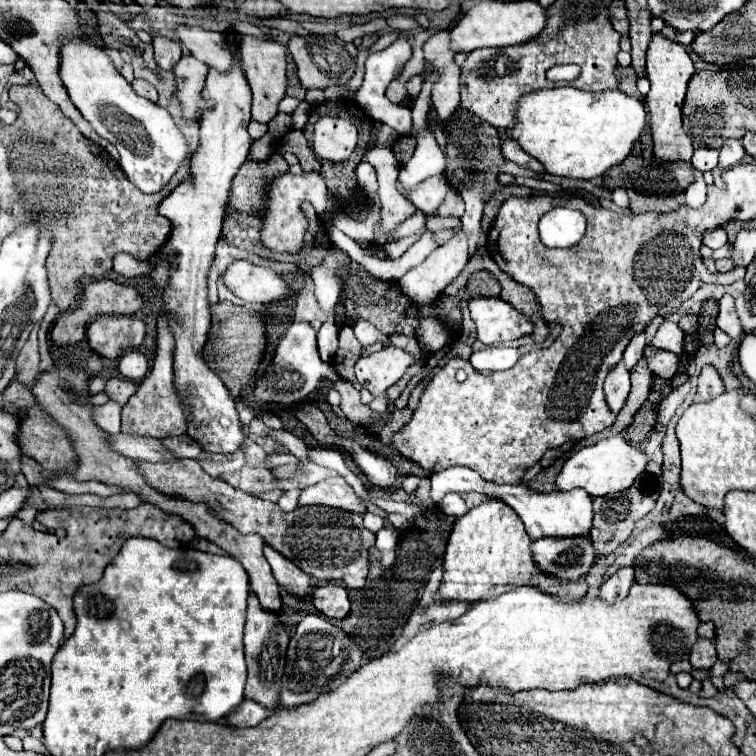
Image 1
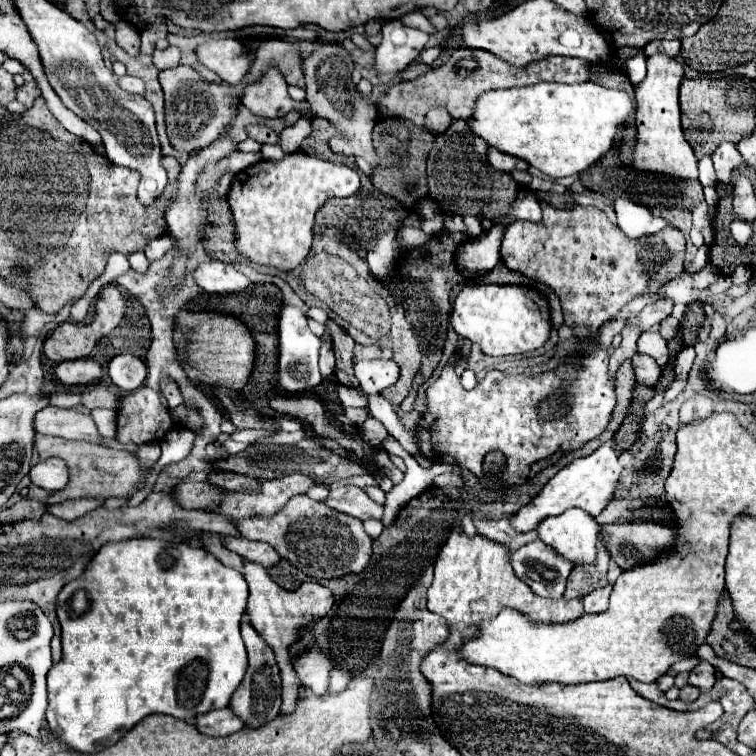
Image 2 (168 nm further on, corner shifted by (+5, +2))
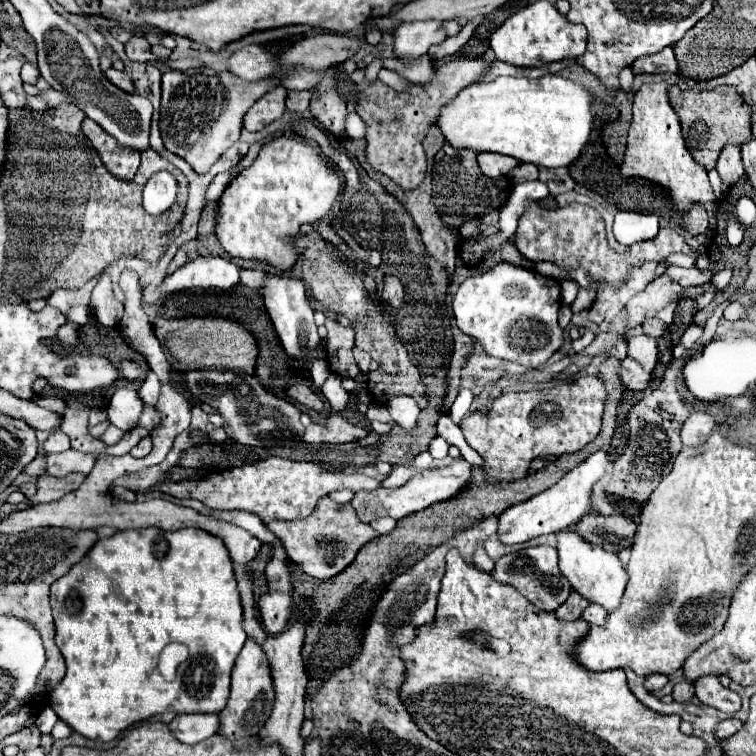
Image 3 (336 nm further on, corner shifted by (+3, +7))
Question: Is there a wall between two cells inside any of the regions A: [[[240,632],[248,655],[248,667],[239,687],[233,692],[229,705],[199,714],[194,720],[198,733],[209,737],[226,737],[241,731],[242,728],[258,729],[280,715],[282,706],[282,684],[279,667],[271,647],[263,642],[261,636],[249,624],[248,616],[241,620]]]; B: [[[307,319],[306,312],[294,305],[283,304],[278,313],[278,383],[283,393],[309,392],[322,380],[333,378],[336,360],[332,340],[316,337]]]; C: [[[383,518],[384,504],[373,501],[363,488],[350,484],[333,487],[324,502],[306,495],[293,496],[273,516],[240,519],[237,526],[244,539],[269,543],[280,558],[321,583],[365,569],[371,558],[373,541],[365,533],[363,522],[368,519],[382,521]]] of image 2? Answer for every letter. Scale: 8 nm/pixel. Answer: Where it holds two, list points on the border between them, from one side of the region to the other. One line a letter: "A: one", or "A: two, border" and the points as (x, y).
A: two, border (227, 706), (243, 721), (244, 727)
B: two, border (322, 338), (317, 360), (322, 379)
C: two, border (324, 502), (341, 512), (355, 516), (362, 522)

